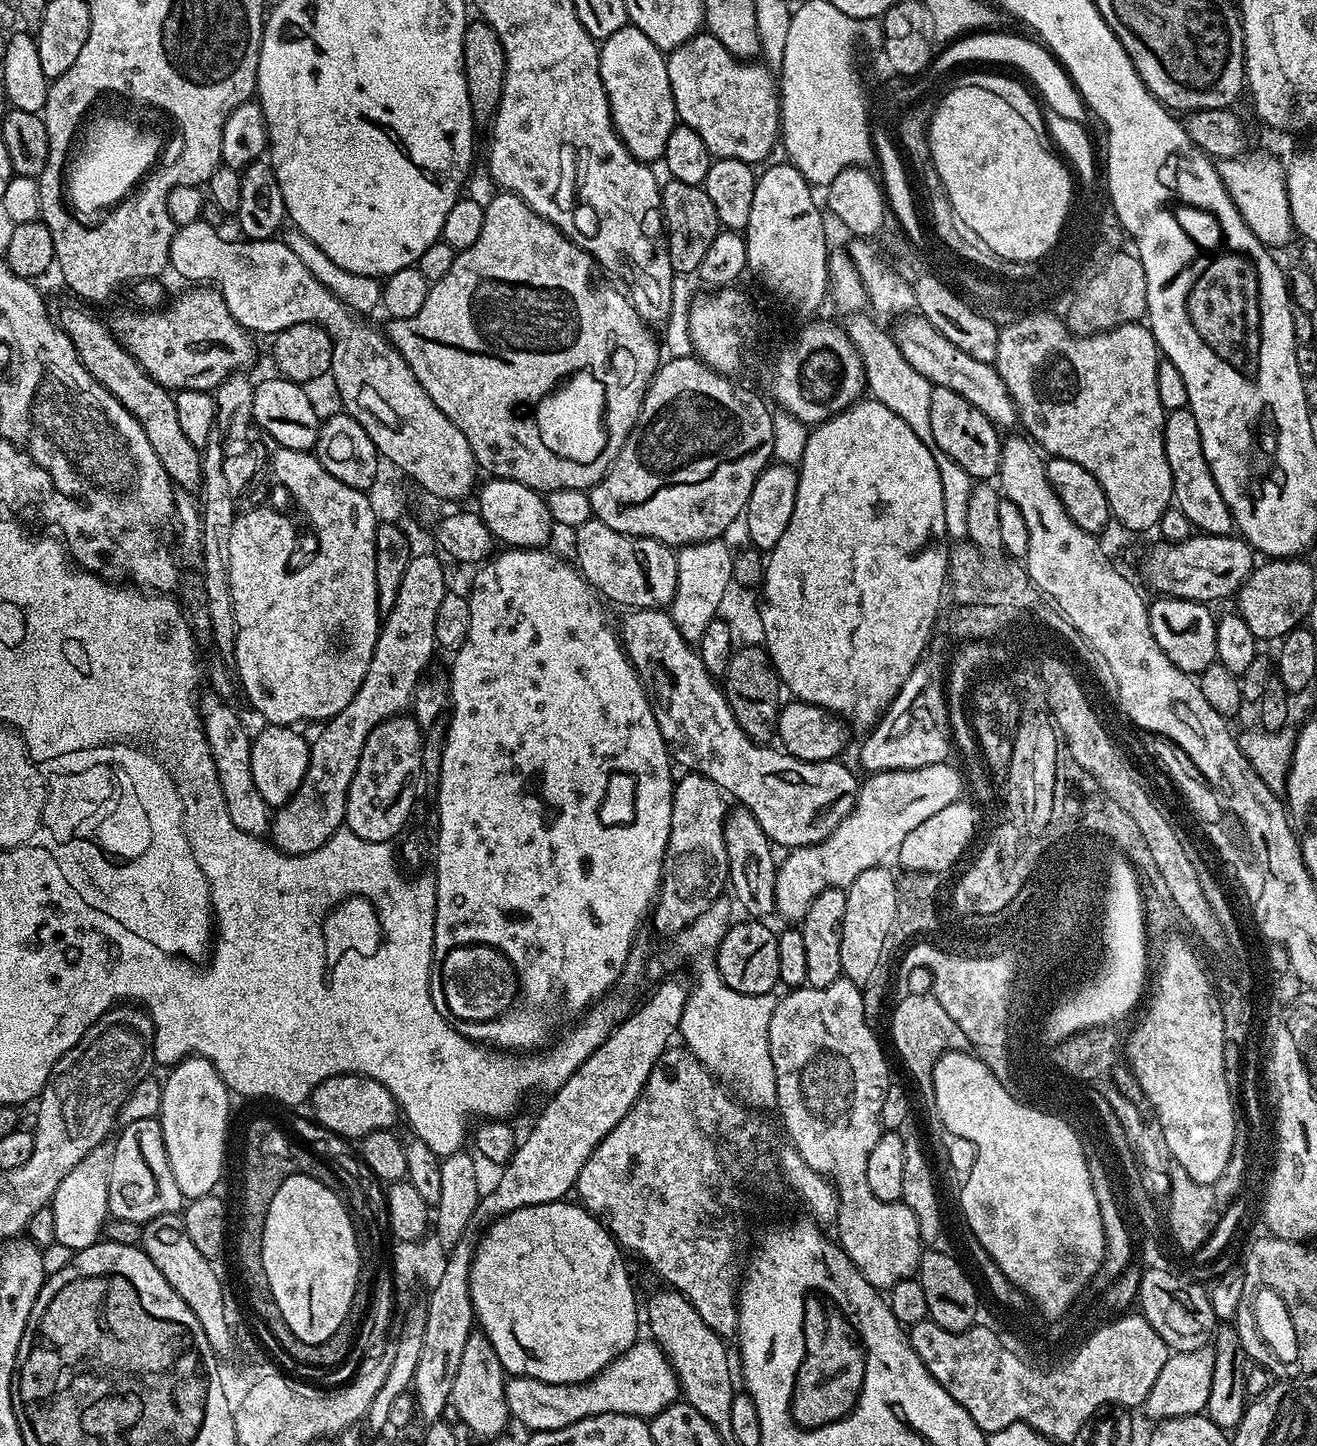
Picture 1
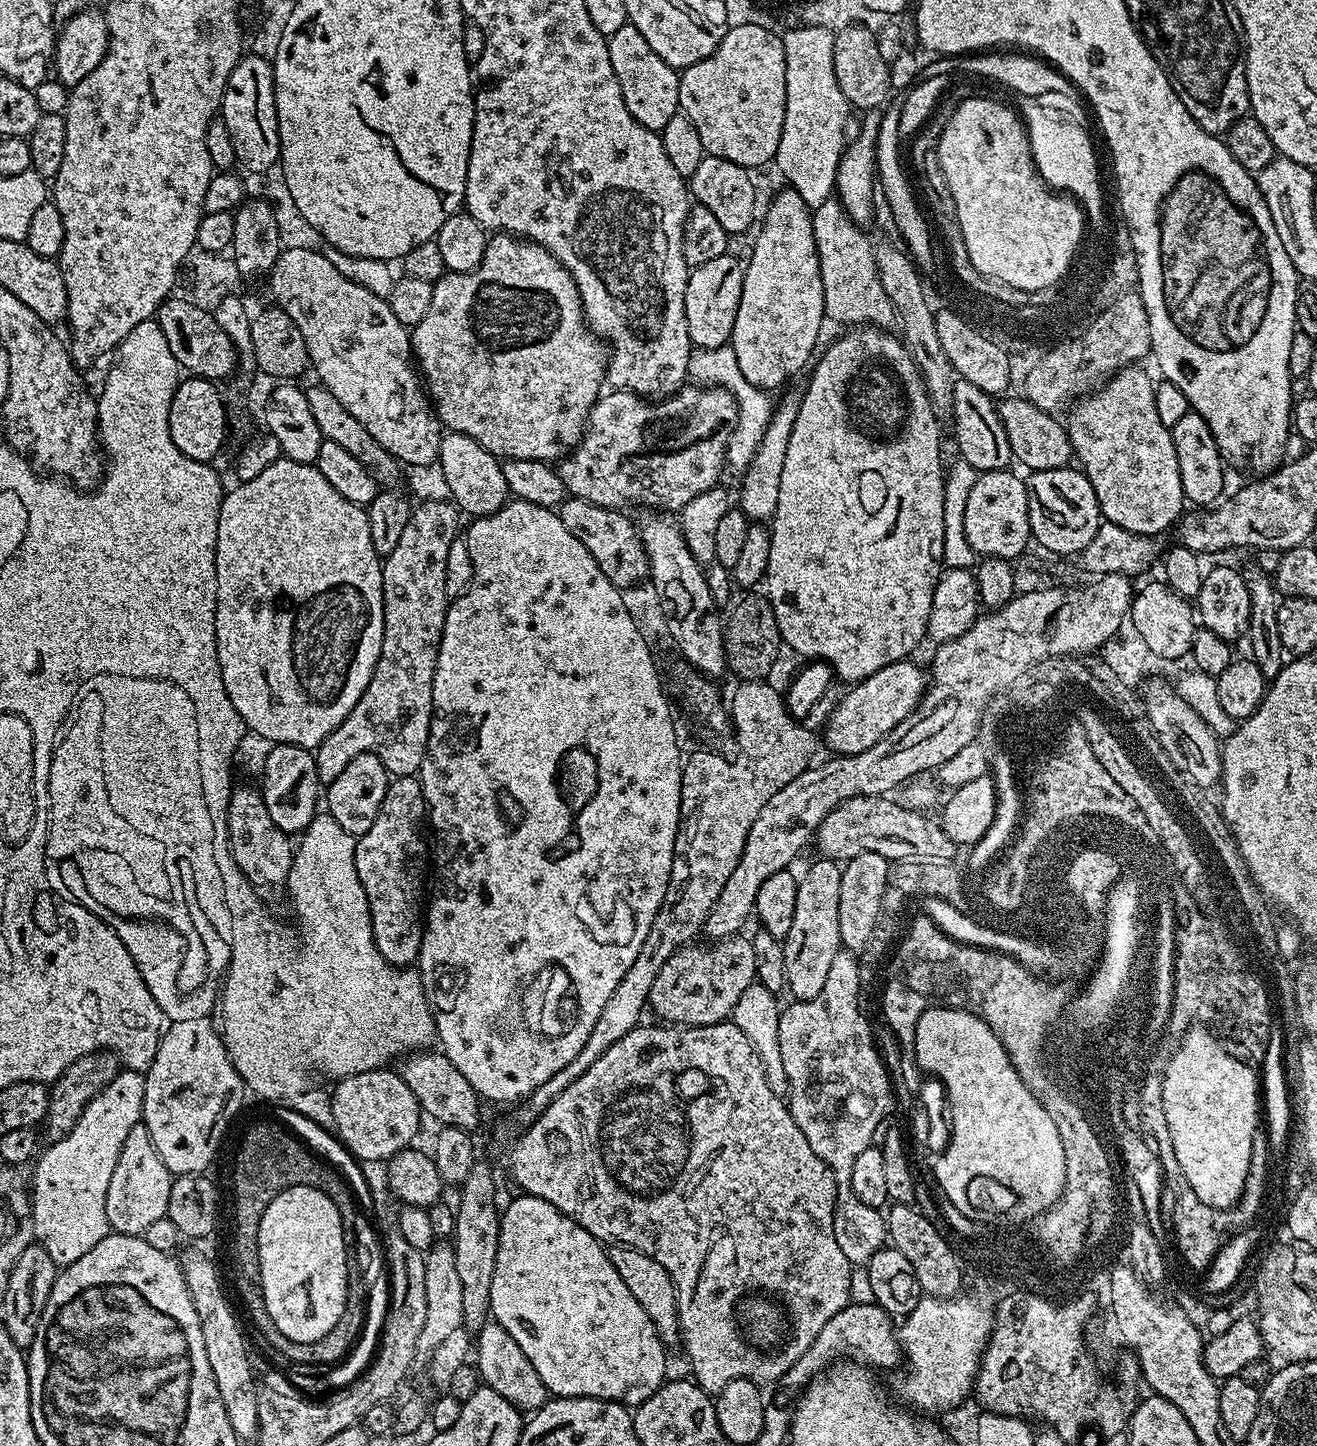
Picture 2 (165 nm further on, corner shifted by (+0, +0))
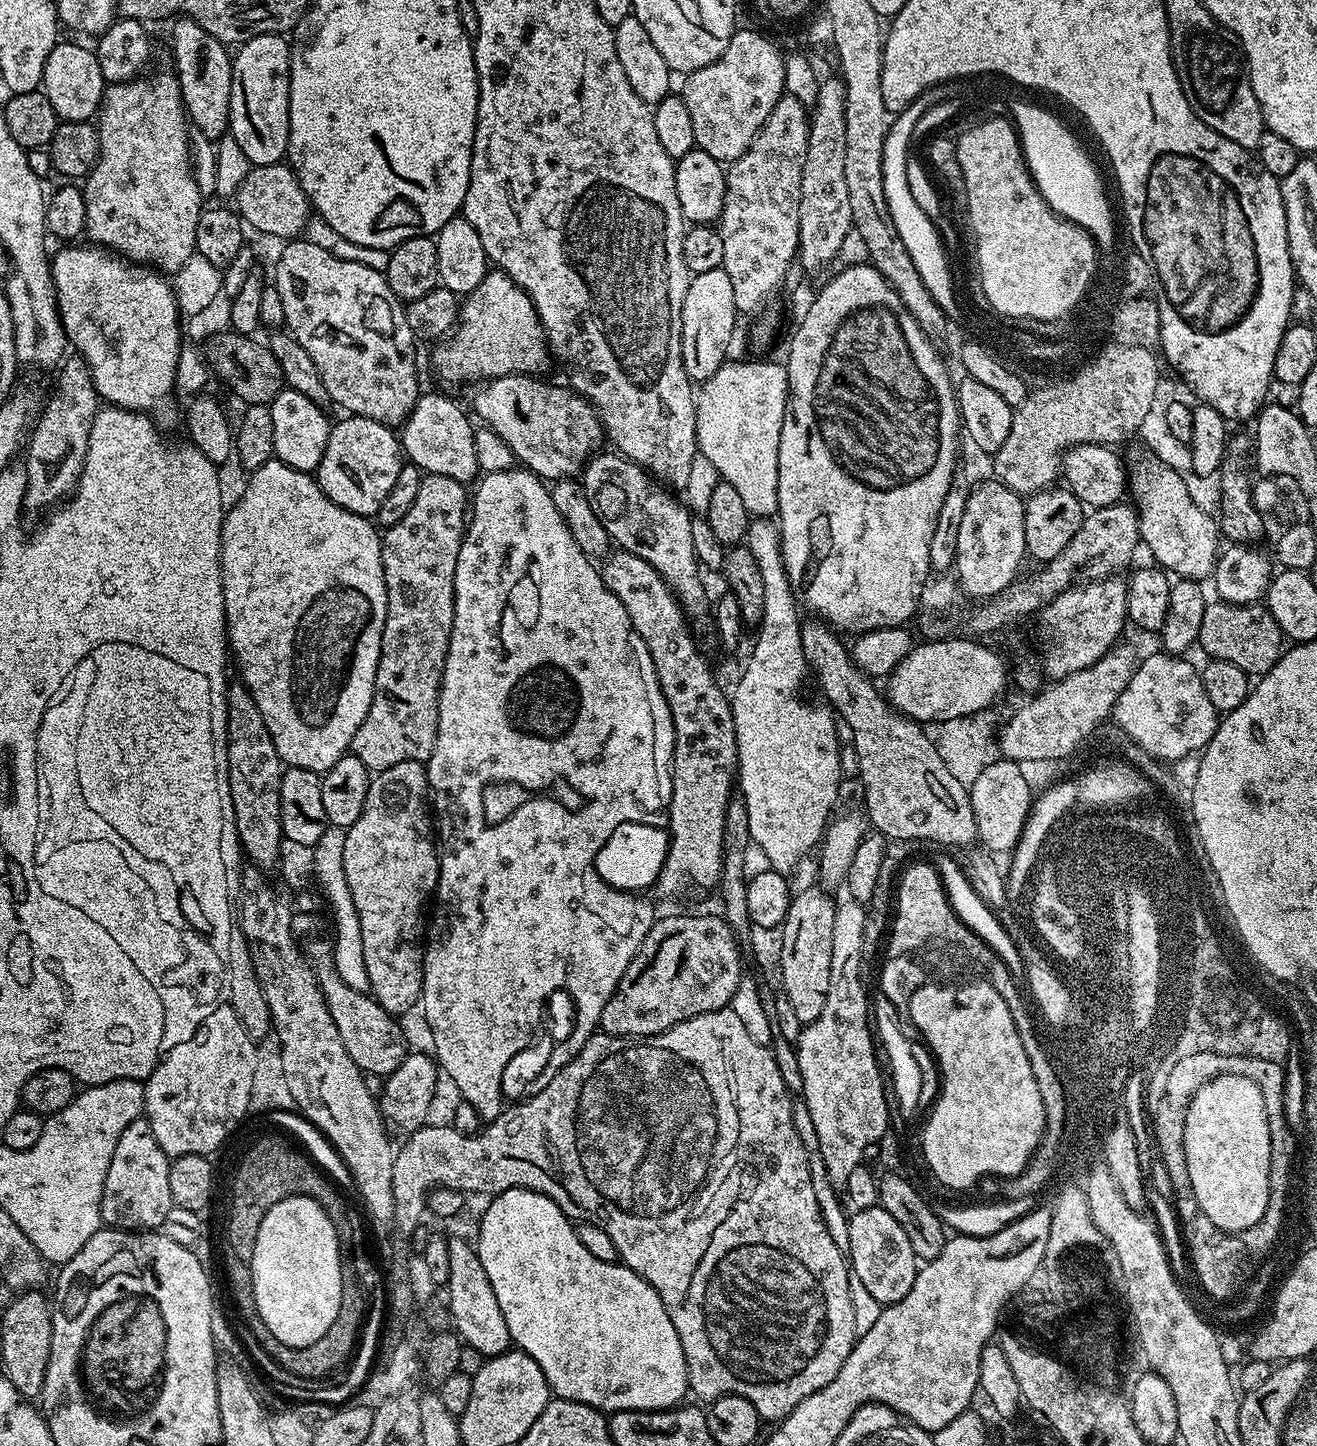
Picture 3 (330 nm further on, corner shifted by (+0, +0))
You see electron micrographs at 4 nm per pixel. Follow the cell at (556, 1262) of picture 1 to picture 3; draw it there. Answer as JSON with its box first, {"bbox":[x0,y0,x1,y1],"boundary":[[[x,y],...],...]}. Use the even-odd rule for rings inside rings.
{"bbox":[474,1188,689,1414],"boundary":[[[511,1188],[505,1192],[498,1193],[497,1196],[491,1197],[491,1199],[487,1201],[487,1204],[488,1209],[486,1209],[480,1216],[480,1229],[476,1232],[476,1240],[474,1239],[476,1253],[482,1262],[482,1270],[486,1270],[486,1278],[490,1278],[490,1286],[494,1286],[494,1298],[498,1298],[498,1306],[502,1306],[502,1318],[506,1318],[506,1326],[510,1326],[510,1338],[512,1339],[513,1345],[515,1345],[519,1351],[530,1354],[530,1358],[534,1358],[534,1362],[538,1362],[538,1366],[542,1366],[542,1374],[546,1374],[546,1382],[548,1383],[549,1389],[551,1389],[559,1399],[573,1400],[579,1404],[588,1404],[592,1408],[601,1409],[608,1414],[614,1412],[660,1412],[663,1408],[677,1407],[677,1405],[683,1401],[680,1399],[682,1399],[683,1396],[687,1397],[689,1395],[688,1363],[686,1362],[686,1354],[682,1350],[682,1342],[678,1338],[678,1330],[674,1330],[674,1322],[670,1322],[670,1314],[666,1310],[662,1298],[654,1290],[654,1286],[650,1286],[650,1282],[643,1280],[633,1268],[626,1267],[623,1262],[603,1260],[594,1254],[590,1254],[590,1250],[586,1250],[586,1246],[582,1246],[582,1242],[578,1238],[573,1221],[558,1207],[558,1205],[556,1205],[556,1203],[553,1202],[551,1198],[549,1198],[549,1196],[543,1196],[541,1192],[531,1192],[529,1188]]]}

